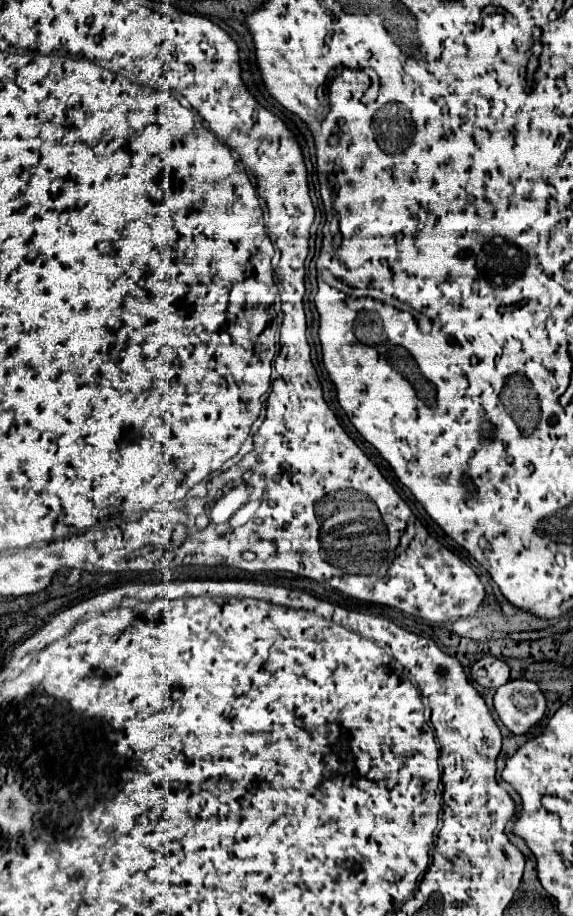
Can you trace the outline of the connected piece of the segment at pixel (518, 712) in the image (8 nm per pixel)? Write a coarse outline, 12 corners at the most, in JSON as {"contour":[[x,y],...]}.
{"contour":[[510,680],[494,710],[512,734],[524,734],[546,710],[538,684]]}

